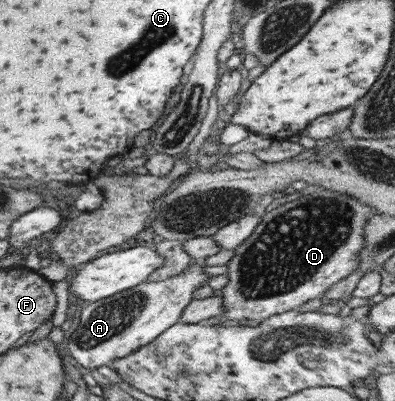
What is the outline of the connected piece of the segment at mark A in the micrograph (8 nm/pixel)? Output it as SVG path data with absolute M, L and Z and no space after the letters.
M191 264L185 272L167 277L167 280L147 280L132 289L121 290L113 296L87 303L79 312L79 323L66 342L65 350L77 364L87 370L110 367L117 358L129 356L178 322L183 309L192 300L193 291L207 285L210 276L203 272L203 267L203 264Z

